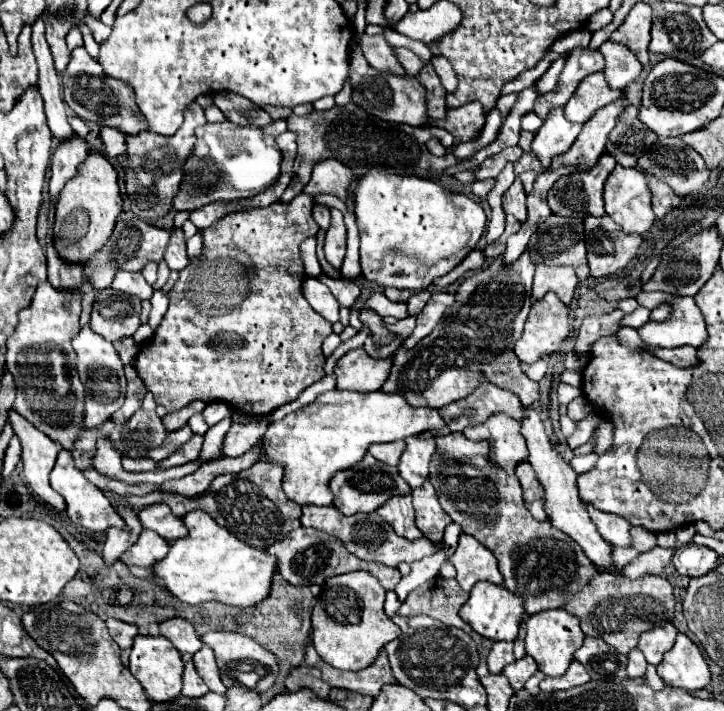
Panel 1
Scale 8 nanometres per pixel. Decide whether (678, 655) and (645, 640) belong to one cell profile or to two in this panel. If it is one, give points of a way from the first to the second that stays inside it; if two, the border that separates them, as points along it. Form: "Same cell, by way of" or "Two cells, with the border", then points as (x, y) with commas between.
Two cells, with the border (656, 667), (663, 661), (664, 655), (669, 650), (671, 650), (671, 648), (673, 648), (673, 646), (675, 645), (678, 633)

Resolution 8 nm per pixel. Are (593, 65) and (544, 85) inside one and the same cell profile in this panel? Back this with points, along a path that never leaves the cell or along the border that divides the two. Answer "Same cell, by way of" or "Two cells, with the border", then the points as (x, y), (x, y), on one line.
Two cells, with the border (538, 96), (542, 96), (547, 92), (552, 92), (555, 89), (555, 86), (558, 84), (560, 73), (563, 71), (563, 68), (565, 67), (566, 57)

